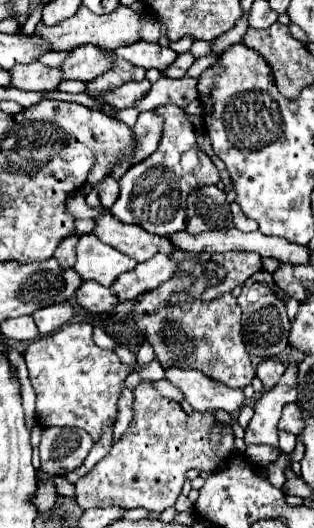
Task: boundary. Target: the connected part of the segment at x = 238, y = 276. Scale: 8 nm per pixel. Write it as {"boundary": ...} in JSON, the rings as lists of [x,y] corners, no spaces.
{"boundary":[[[228,251],[228,253],[216,253],[212,255],[210,259],[212,263],[216,265],[222,265],[228,275],[226,279],[216,285],[216,287],[210,287],[206,289],[201,295],[205,301],[211,301],[221,294],[230,293],[234,287],[240,287],[244,285],[244,281],[254,275],[256,271],[262,269],[262,263],[260,263],[260,255],[252,253],[252,251]]]}

